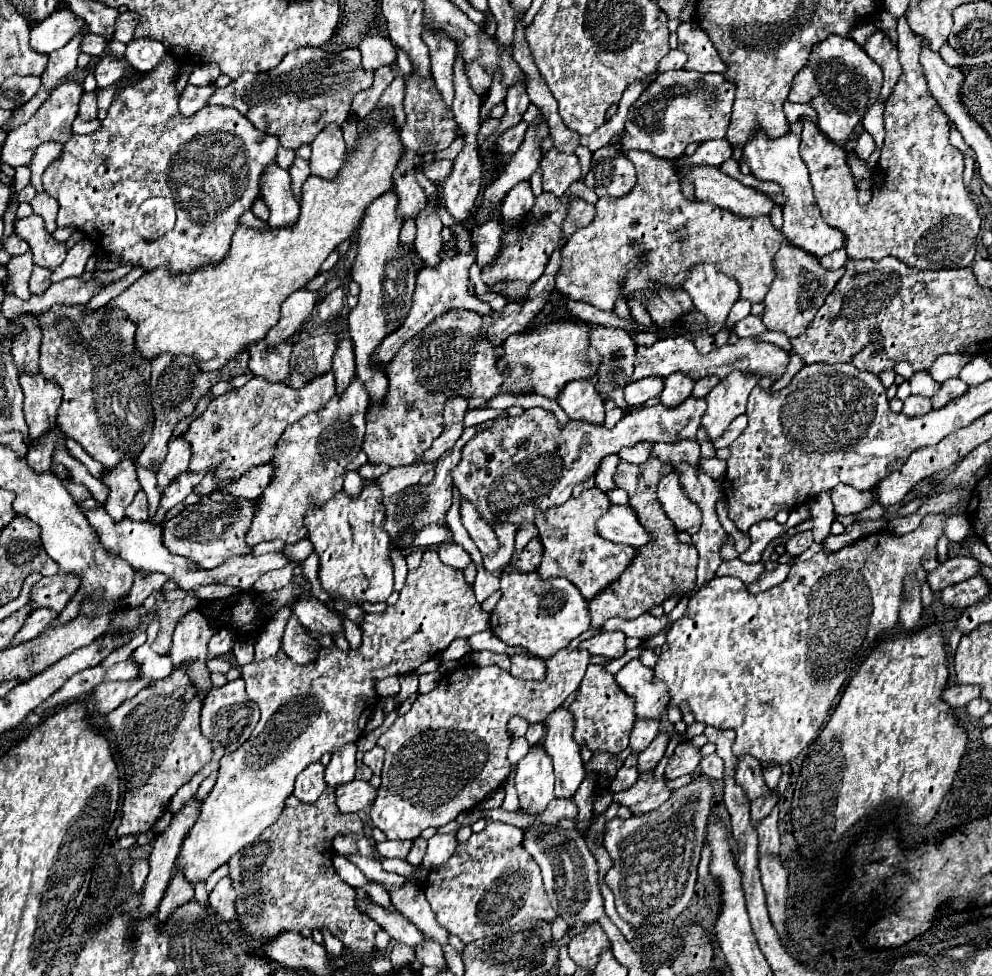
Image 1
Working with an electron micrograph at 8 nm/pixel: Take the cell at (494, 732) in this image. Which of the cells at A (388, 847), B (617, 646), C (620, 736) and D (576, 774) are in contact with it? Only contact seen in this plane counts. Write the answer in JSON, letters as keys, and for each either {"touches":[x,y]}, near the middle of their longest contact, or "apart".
{"A":{"touches":[400,839]},"B":{"touches":[585,650]},"C":{"touches":[583,675]},"D":{"touches":[551,713]}}

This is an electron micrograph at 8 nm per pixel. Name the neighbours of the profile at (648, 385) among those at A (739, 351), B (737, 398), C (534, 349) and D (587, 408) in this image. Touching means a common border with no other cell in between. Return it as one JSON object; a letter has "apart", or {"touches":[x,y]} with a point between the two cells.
{"A":{"touches":[647,377]},"B":"apart","C":"apart","D":"apart"}

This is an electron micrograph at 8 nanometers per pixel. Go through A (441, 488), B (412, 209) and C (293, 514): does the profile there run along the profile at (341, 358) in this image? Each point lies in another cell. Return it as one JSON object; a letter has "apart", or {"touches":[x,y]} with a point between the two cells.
{"A":"apart","B":"apart","C":{"touches":[346,390]}}

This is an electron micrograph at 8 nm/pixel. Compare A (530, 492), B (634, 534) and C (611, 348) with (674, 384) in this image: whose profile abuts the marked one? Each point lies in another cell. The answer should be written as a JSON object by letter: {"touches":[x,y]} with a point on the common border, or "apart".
{"A":{"touches":[674,406]},"B":"apart","C":"apart"}

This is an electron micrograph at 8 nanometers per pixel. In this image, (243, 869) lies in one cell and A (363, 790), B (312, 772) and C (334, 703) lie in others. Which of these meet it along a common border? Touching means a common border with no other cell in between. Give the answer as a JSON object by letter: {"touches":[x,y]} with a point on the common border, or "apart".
{"A":{"touches":[339,809]},"B":{"touches":[308,802]},"C":{"touches":[262,830]}}

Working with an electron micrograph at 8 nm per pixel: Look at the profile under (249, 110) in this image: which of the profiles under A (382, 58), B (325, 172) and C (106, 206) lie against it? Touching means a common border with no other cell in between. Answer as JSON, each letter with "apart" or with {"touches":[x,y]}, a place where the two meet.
{"A":{"touches":[361,61]},"B":{"touches":[323,129]},"C":{"touches":[247,120]}}

